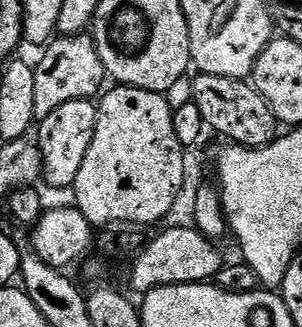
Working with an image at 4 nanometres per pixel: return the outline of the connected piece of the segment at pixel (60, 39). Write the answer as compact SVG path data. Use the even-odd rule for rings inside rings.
M85 33L54 36L53 40L44 46L42 53L45 54L35 61L34 68L34 111L38 118L51 115L51 111L55 111L55 107L63 107L63 103L93 99L102 92L107 74L92 36Z

